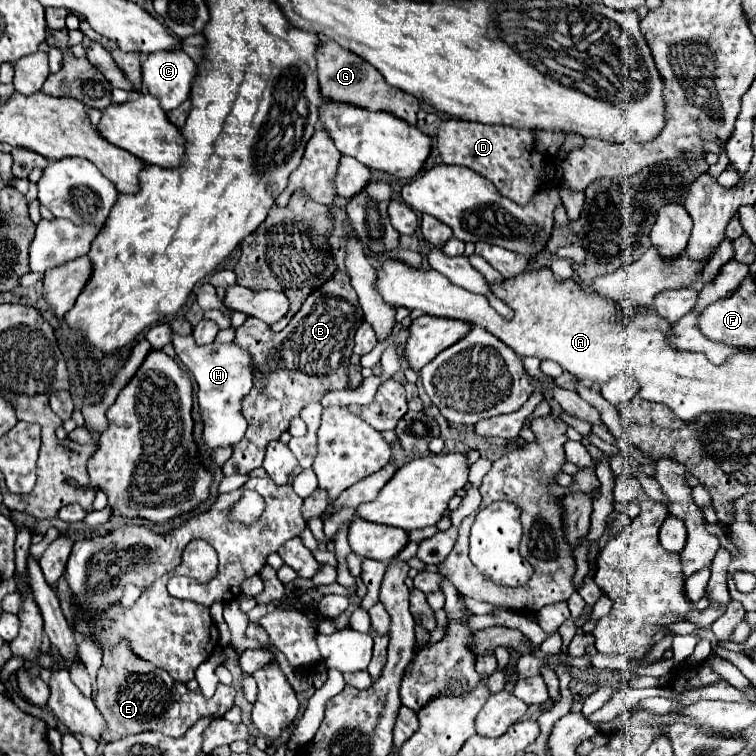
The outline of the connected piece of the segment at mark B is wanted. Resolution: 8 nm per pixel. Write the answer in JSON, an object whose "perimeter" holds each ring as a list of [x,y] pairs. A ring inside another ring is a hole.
{"perimeter":[[[334,275],[328,283],[324,283],[324,287],[320,287],[320,291],[314,291],[310,295],[310,299],[302,303],[302,309],[292,317],[292,321],[282,329],[282,333],[274,333],[264,321],[254,319],[254,317],[248,317],[246,323],[236,329],[234,343],[248,349],[254,357],[254,365],[252,365],[254,387],[246,395],[246,399],[242,401],[242,415],[248,421],[246,435],[240,443],[236,443],[232,457],[222,465],[224,475],[234,475],[234,473],[246,475],[252,469],[258,469],[262,465],[268,443],[278,439],[288,429],[290,419],[294,419],[300,413],[300,407],[304,407],[306,403],[314,403],[314,401],[318,403],[328,391],[346,389],[346,383],[348,383],[346,365],[348,365],[350,355],[352,355],[356,329],[362,325],[362,321],[364,321],[364,313],[360,311],[356,291],[352,291],[350,279],[344,275]],[[282,357],[308,357],[308,371],[316,371],[316,375],[306,373],[300,367],[288,367]]]}

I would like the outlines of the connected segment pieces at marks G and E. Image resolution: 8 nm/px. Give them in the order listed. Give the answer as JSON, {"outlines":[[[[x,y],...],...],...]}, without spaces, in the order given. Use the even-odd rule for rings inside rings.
{"outlines":[[[[332,39],[324,41],[320,53],[316,55],[318,59],[318,79],[320,79],[320,89],[322,95],[326,99],[338,101],[338,103],[350,103],[368,111],[386,111],[396,115],[398,119],[404,119],[410,125],[416,125],[416,113],[420,109],[420,101],[398,89],[392,87],[384,81],[384,77],[380,75],[380,71],[376,67],[372,67],[370,63],[362,61],[362,57],[358,57],[356,53],[344,49],[340,43],[334,43]]],[[[120,643],[104,653],[104,663],[98,669],[98,695],[94,701],[106,721],[106,731],[102,733],[104,741],[116,741],[142,731],[160,731],[178,739],[202,717],[224,717],[224,713],[234,707],[234,687],[220,683],[214,697],[204,699],[200,691],[192,693],[186,685],[176,683],[166,675],[166,671],[130,655],[128,643]]]]}

